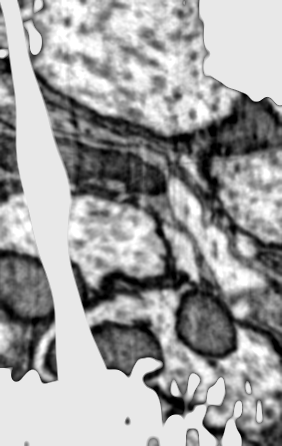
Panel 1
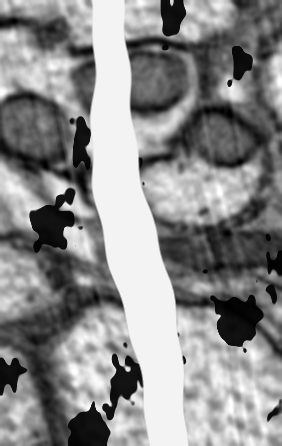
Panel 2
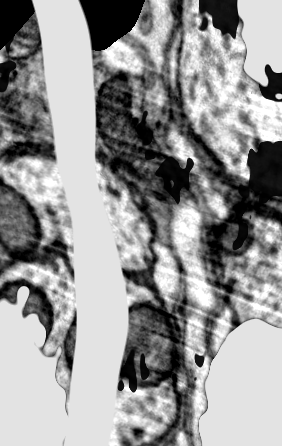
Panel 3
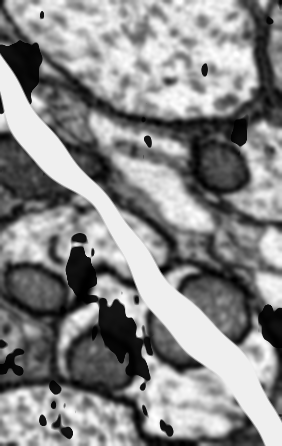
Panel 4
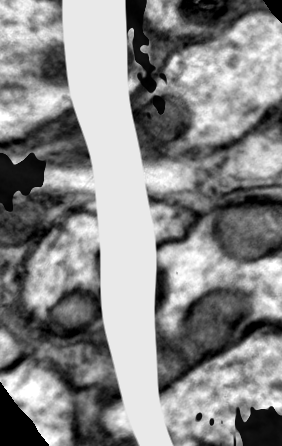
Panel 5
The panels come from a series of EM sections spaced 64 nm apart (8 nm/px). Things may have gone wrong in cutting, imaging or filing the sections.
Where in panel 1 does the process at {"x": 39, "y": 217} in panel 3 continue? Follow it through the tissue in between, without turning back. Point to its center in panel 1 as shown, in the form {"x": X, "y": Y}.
{"x": 113, "y": 243}

